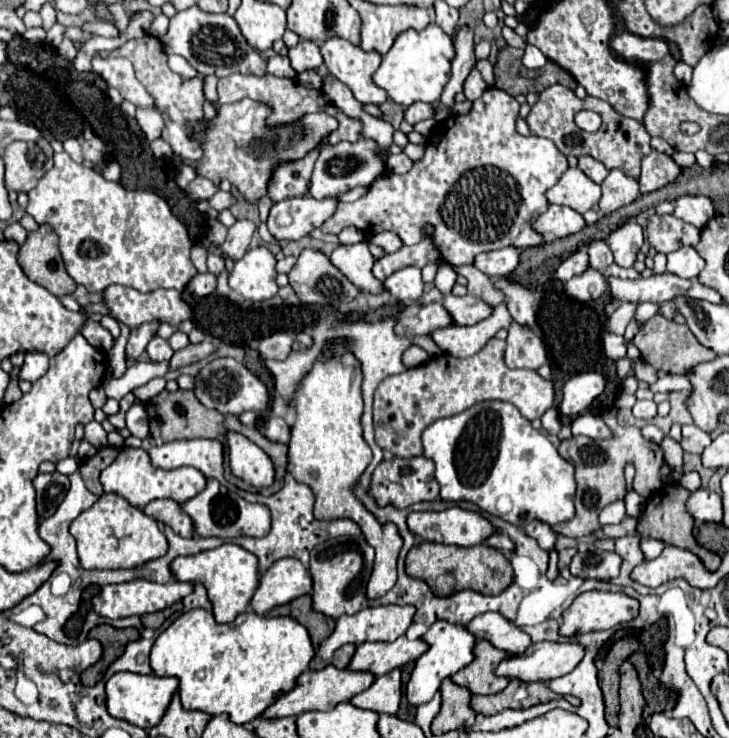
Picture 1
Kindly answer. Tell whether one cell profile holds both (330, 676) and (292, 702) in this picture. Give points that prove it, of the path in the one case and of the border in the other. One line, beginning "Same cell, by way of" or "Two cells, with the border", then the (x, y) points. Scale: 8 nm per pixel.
Same cell, by way of (296, 704)

